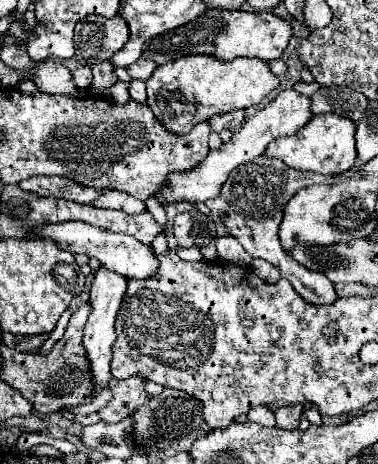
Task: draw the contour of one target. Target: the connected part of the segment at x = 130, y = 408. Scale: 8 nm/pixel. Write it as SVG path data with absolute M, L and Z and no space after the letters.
M130 376L128 380L118 380L112 378L108 388L112 390L112 400L98 410L98 416L104 422L116 422L116 420L124 420L126 416L134 414L138 408L146 406L146 402L150 402L150 394L146 392L146 378L142 376Z

